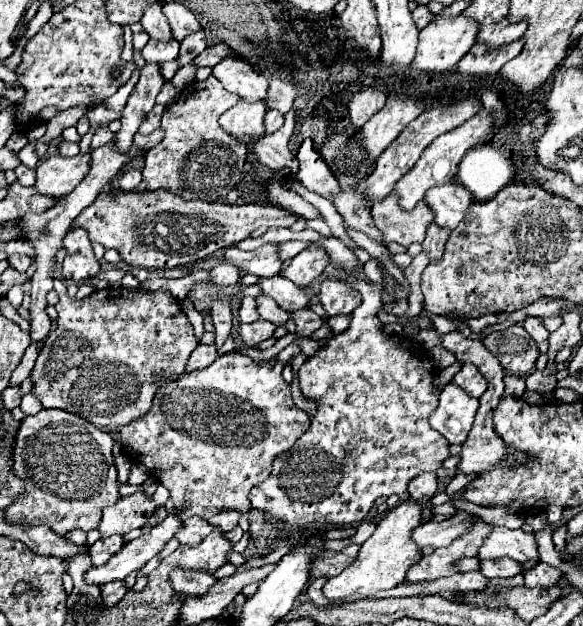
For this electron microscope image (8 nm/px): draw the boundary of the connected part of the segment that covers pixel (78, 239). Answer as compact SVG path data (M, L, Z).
M82 230L68 232L62 246L66 250L66 258L62 264L62 276L66 282L80 286L98 274L100 264L94 258L86 232Z

